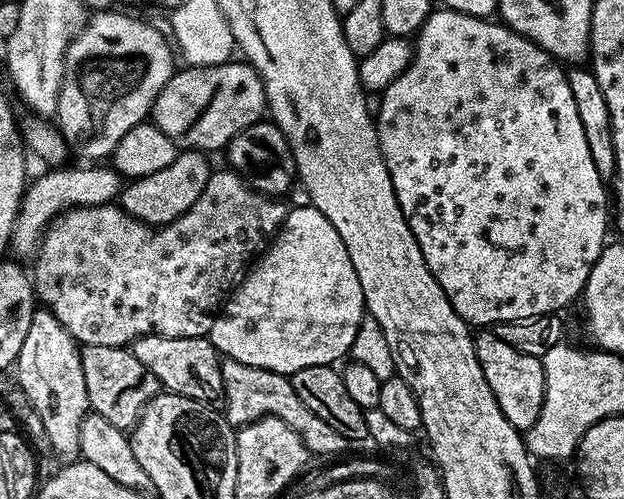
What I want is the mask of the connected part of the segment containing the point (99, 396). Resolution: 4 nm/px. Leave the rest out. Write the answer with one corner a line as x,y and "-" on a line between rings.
85,346
80,352
82,376
86,376
86,392
91,413
110,420
114,428
131,431
139,422
148,401
161,393
160,381
148,373
146,364
138,361
131,349
122,346

